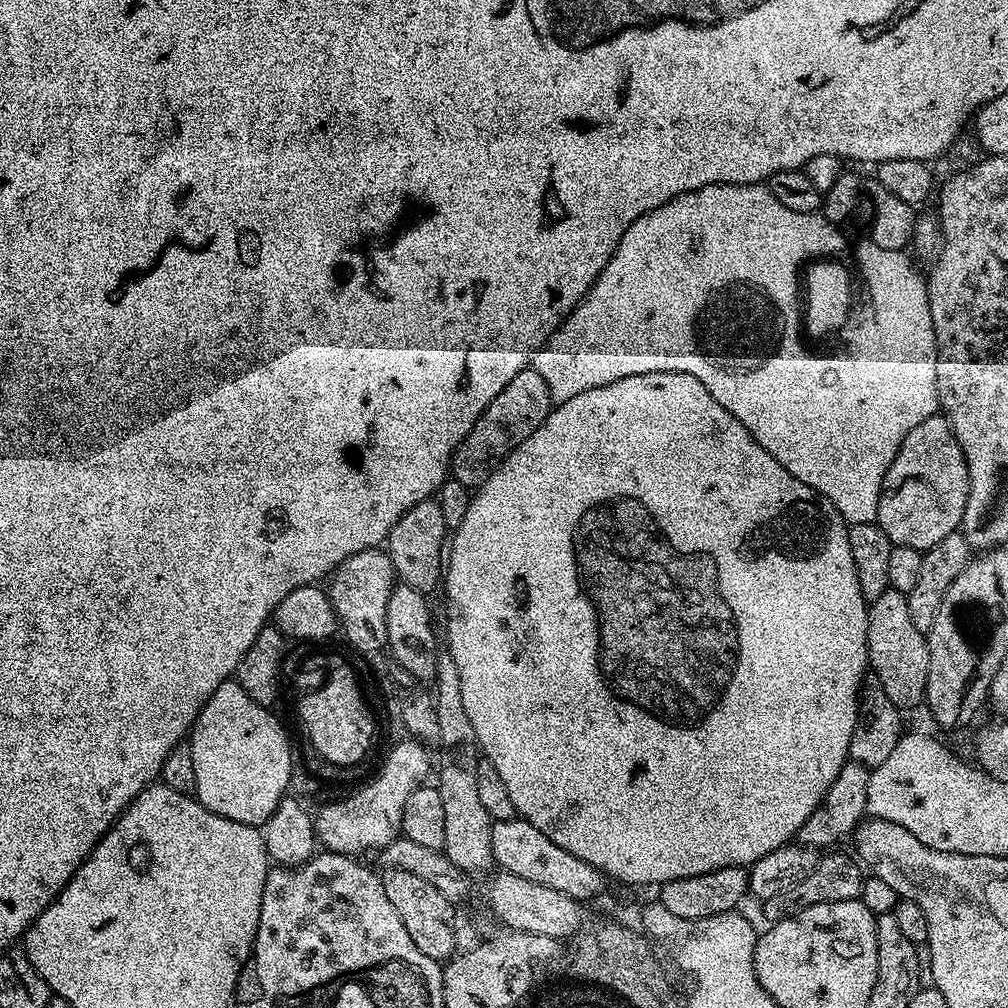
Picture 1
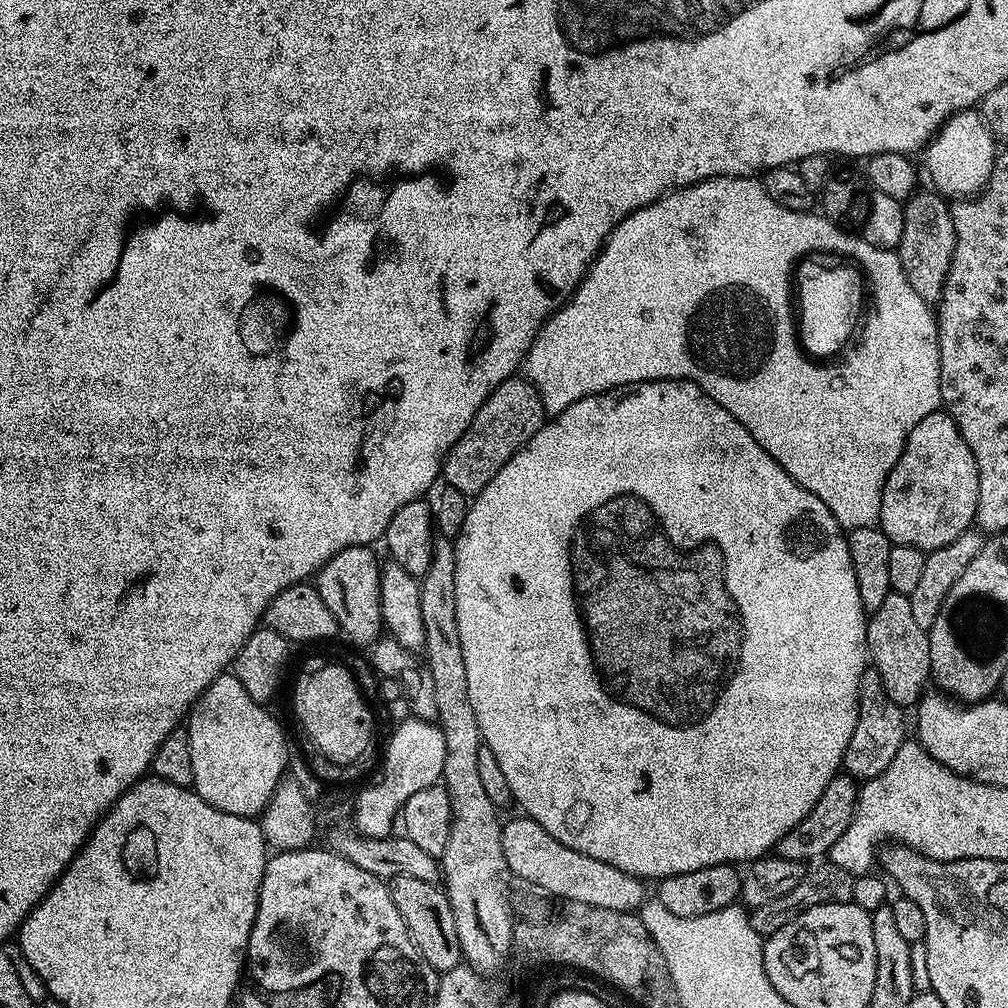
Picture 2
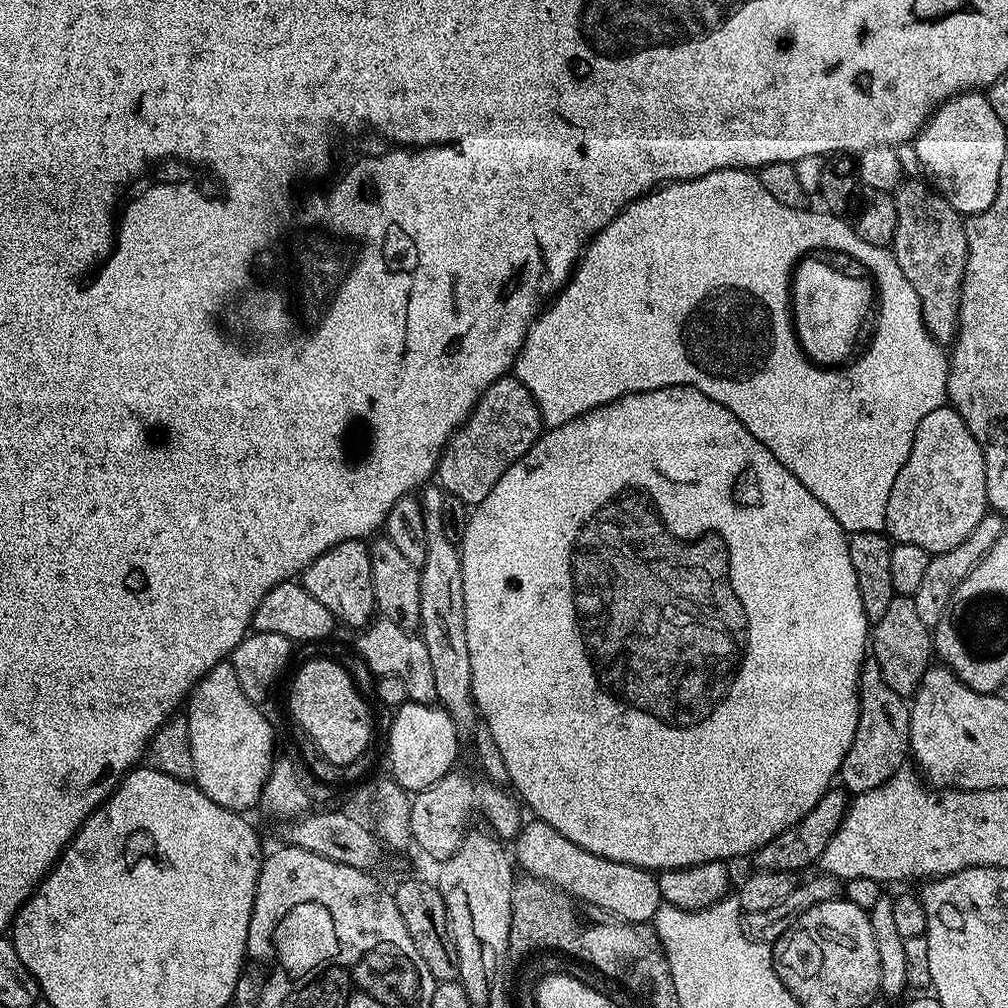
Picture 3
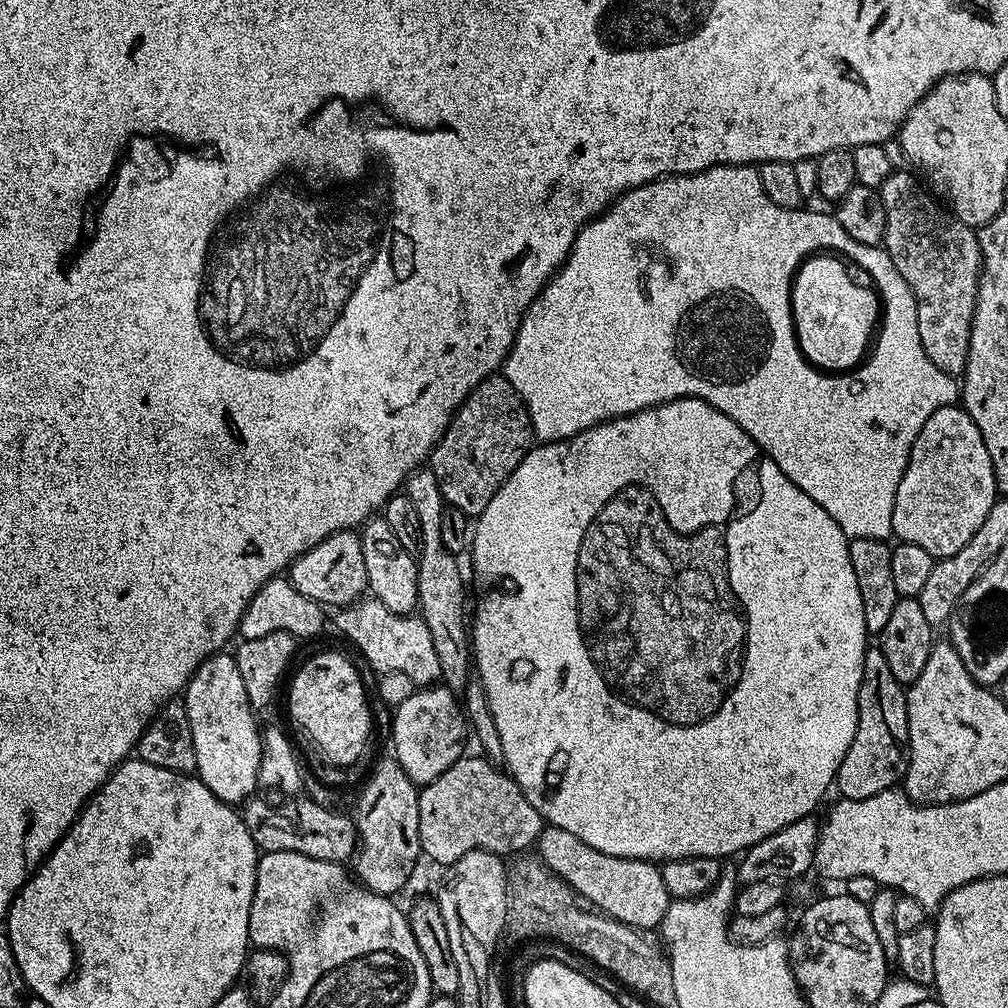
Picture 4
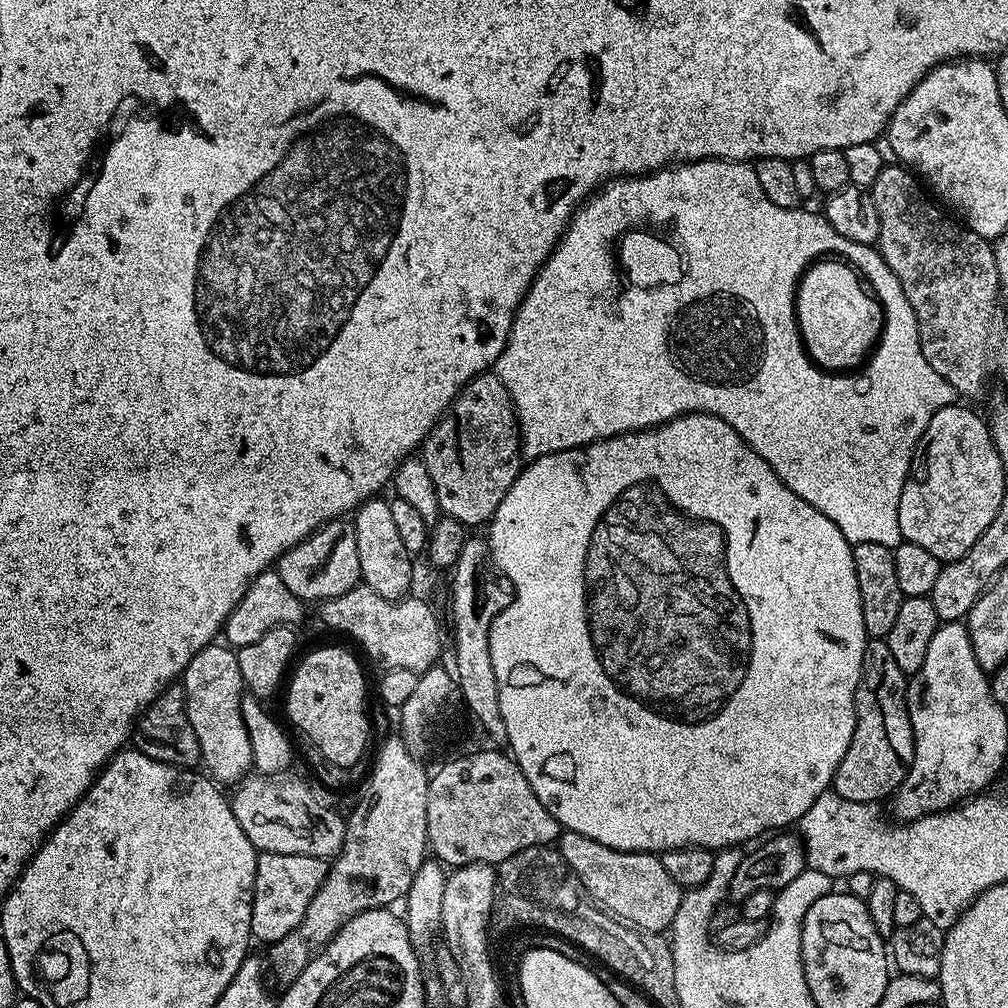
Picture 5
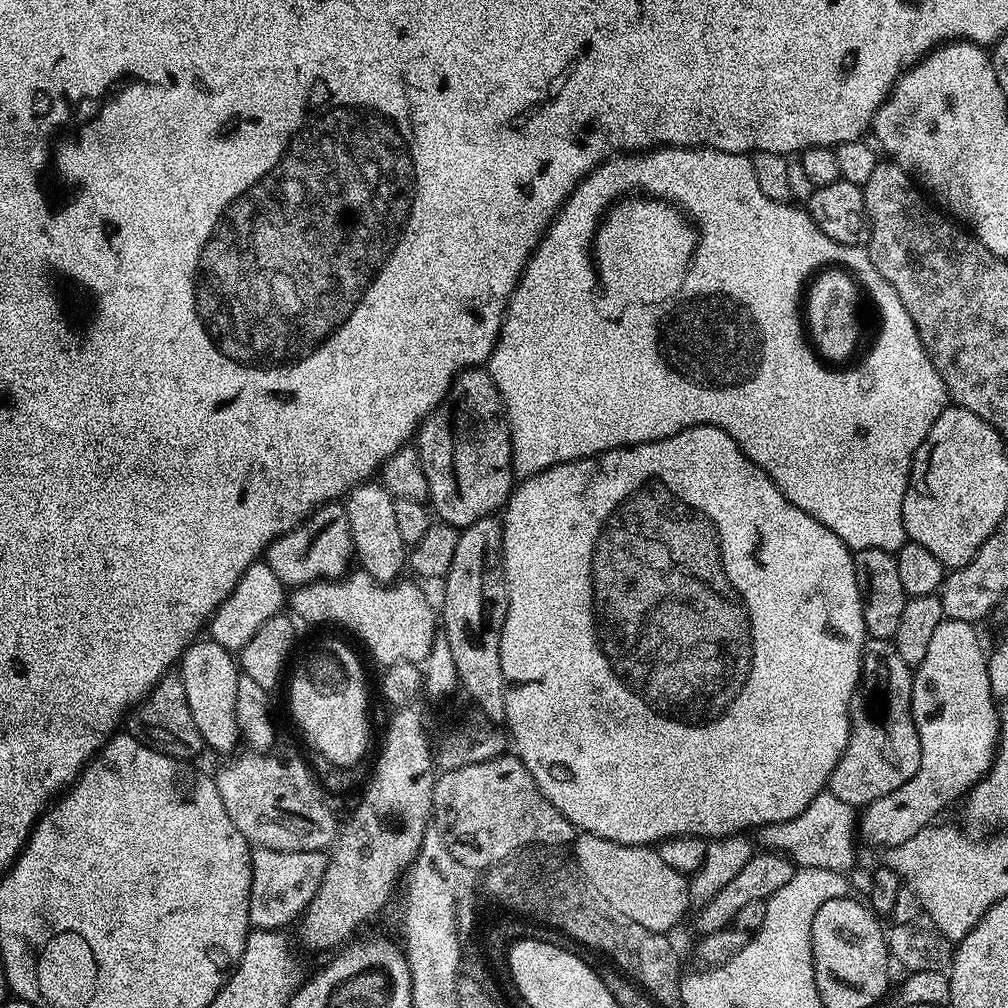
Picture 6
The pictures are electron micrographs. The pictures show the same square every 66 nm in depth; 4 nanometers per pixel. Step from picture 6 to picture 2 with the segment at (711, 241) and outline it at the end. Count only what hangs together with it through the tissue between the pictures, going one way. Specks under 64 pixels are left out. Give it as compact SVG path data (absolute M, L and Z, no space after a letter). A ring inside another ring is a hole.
M715 176L709 180L703 180L697 184L692 184L689 188L678 188L674 192L667 192L662 198L658 198L654 202L650 202L646 206L642 206L638 210L634 210L634 214L630 214L622 222L618 222L618 226L608 236L604 247L593 260L592 265L588 267L588 272L584 279L580 281L572 297L566 301L560 309L548 317L548 322L540 328L540 333L534 338L534 342L530 346L528 355L524 357L522 372L527 379L531 380L536 385L540 397L542 398L542 406L545 413L555 414L566 410L568 406L574 402L578 402L587 396L596 396L600 392L608 392L612 388L624 388L627 384L637 384L638 382L646 382L647 380L689 380L697 384L706 394L710 394L710 398L714 398L714 402L718 402L718 406L722 406L722 410L730 410L730 414L734 414L734 418L738 418L738 422L742 422L742 426L746 426L746 430L750 430L750 434L754 438L754 442L758 442L758 446L762 446L762 450L766 450L770 454L770 458L774 458L774 462L778 462L778 466L782 466L782 470L786 470L786 474L790 474L790 478L794 478L794 482L798 482L806 490L810 490L810 494L814 494L818 498L822 498L822 502L826 502L826 506L830 510L830 514L834 514L834 518L840 524L840 527L845 530L853 528L870 528L879 521L880 511L882 510L882 490L886 486L886 478L890 474L890 470L894 470L894 466L898 462L898 458L902 454L902 450L906 446L906 438L910 434L910 430L914 430L914 426L918 426L918 422L922 422L922 418L926 418L926 414L937 411L941 407L940 399L940 343L938 342L938 330L936 329L936 317L933 309L925 300L918 294L918 290L914 290L914 286L910 286L910 278L906 278L906 270L902 270L902 262L899 255L891 248L879 248L878 246L870 246L870 242L864 240L864 252L872 252L872 262L876 258L876 278L878 278L878 286L882 292L882 298L892 298L892 300L880 300L880 304L876 304L876 318L872 318L870 324L870 336L868 336L868 346L860 348L860 352L856 352L856 360L852 360L852 364L844 364L844 368L812 368L812 364L804 364L804 360L800 360L800 352L796 352L796 344L792 344L792 328L788 328L788 288L784 288L784 280L788 280L788 264L792 264L792 256L796 256L796 252L804 252L807 248L844 248L844 252L854 252L861 237L856 234L843 232L840 229L841 225L835 220L829 220L823 214L817 214L815 211L799 212L798 210L790 210L786 206L782 206L778 202L774 202L774 198L770 198L770 194L766 194L763 183L759 179L751 176Z

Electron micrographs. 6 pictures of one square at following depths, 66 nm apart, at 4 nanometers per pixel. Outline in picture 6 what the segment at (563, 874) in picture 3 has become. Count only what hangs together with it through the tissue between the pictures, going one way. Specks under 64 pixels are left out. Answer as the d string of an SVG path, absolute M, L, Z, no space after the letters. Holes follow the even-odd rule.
M580 832L572 841L570 852L587 887L591 891L593 888L608 903L609 913L629 925L661 934L671 933L671 928L687 914L693 903L688 893L689 877L678 874L678 870L662 862L655 847L619 844L598 838L598 834Z

